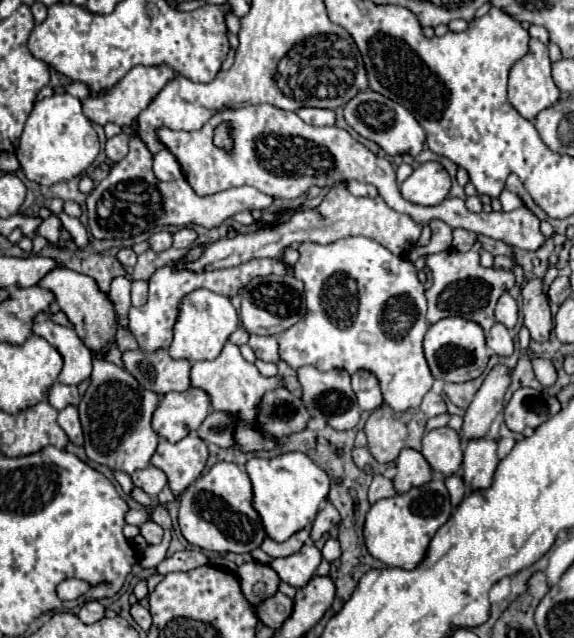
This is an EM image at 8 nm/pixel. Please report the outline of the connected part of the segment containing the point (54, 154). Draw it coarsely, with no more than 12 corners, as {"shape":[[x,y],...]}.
{"shape":[[70,94],[34,104],[18,146],[28,180],[82,174],[100,144]]}

